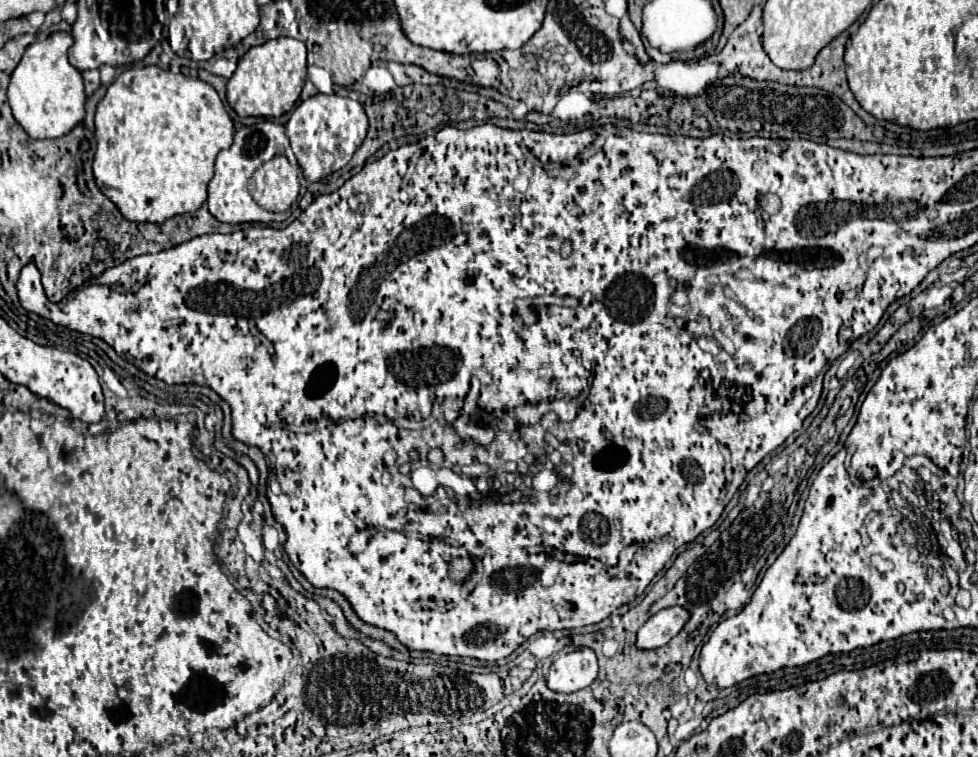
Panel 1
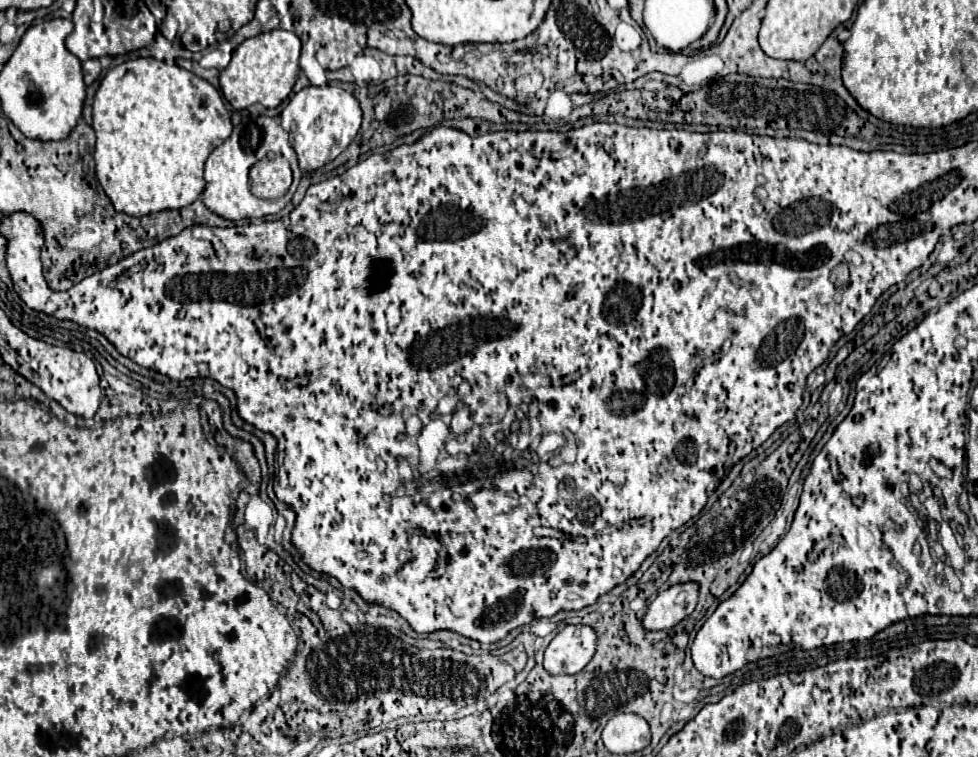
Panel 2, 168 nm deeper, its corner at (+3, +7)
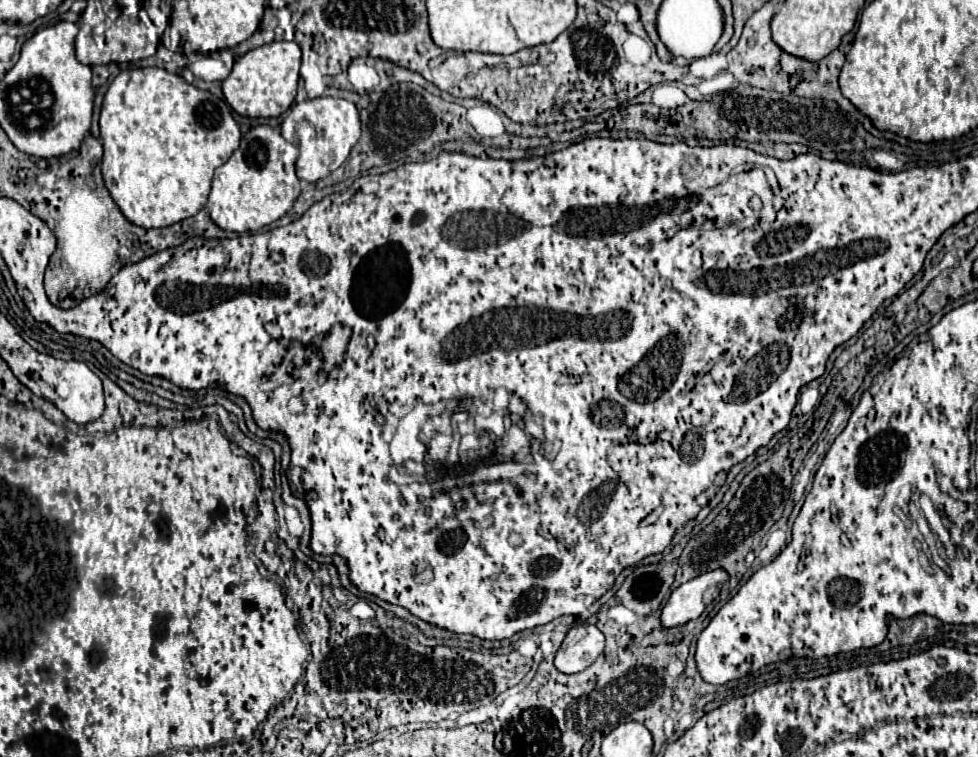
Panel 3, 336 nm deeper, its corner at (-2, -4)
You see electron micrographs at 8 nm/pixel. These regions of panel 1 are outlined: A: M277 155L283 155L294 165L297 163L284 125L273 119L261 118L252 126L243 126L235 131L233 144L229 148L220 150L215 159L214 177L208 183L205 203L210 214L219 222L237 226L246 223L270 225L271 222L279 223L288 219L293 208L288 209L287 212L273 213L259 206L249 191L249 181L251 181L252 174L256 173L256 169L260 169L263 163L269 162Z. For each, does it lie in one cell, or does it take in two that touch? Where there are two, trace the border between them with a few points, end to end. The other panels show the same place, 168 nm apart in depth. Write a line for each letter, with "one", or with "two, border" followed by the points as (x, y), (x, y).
A: one

